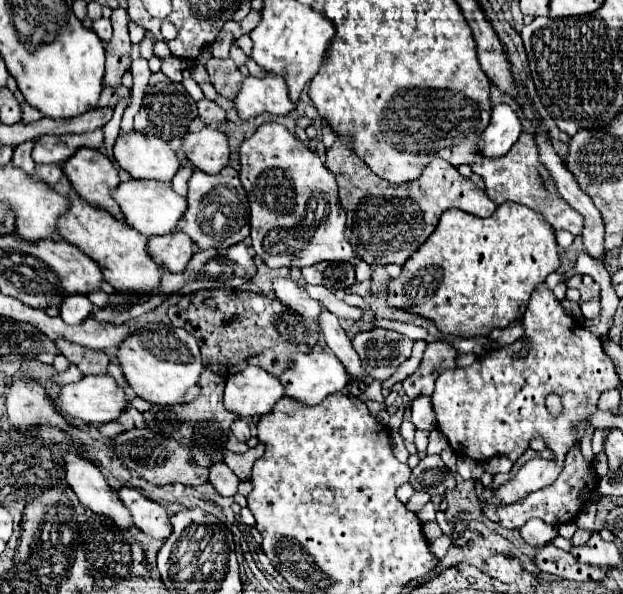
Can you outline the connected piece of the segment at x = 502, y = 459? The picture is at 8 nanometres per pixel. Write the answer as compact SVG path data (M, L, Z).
M494 456L488 462L484 462L484 470L490 474L498 474L498 472L510 472L512 468L512 460L508 460L506 456Z

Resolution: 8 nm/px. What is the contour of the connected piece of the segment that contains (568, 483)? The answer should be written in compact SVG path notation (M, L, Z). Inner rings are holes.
M576 446L574 450L570 450L566 454L566 464L564 464L564 470L558 476L558 480L552 486L546 486L546 490L538 490L538 492L530 494L530 498L526 498L526 502L518 502L516 506L498 508L492 502L482 504L482 500L480 500L480 510L486 514L486 518L490 518L492 522L498 522L500 526L504 526L508 530L520 530L522 524L526 524L530 518L542 518L544 522L560 526L564 522L576 520L576 516L582 512L584 504L588 502L590 494L594 492L596 484L598 484L598 476L594 470L594 462L586 462L580 448Z

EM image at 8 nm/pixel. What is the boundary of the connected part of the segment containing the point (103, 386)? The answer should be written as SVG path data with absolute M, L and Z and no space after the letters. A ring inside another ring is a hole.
M110 374L84 376L76 384L66 384L66 386L62 386L60 398L58 398L58 410L64 416L72 416L76 420L82 420L82 422L88 422L94 426L102 426L112 420L118 420L118 416L126 410L128 404L130 404L130 400L128 400L126 388L118 386Z

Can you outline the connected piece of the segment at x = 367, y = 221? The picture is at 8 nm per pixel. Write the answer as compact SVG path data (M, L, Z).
M338 136L326 152L326 168L336 176L340 206L346 212L346 240L358 258L368 264L404 264L434 232L440 214L448 208L458 208L478 218L488 218L496 210L496 204L484 190L442 158L430 162L418 180L390 184L378 178L348 144L350 140L346 136Z

